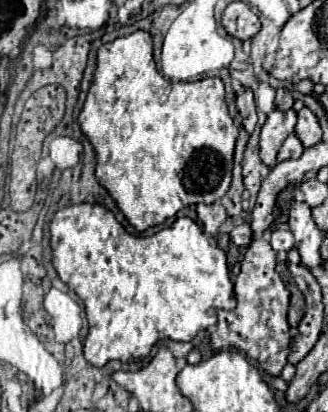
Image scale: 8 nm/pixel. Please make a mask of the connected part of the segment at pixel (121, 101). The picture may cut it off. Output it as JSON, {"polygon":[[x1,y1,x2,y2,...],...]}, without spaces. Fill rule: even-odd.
{"polygon":[[136,31,132,35,126,37,118,37,106,45,102,45,98,49,98,67,94,71,94,79,90,85,90,91,86,95,84,107,78,115,78,123,82,133,90,139,90,143,96,149,96,157,98,157,98,165,96,165,96,177,102,183,102,187,106,187,106,191,112,195,112,199,118,203,120,211,124,213,124,217,128,219,128,223,136,229,136,231,146,231,148,227,160,225,166,219,174,217,180,209,196,205,196,203,214,203,220,197,224,197,224,193,230,187,232,181,232,157,234,157,234,145,236,145,236,137,238,137,238,129,228,113,226,101,224,101,224,83,220,81,220,77,206,77,202,81,196,83,172,83,168,81,164,75,160,75,160,71,156,69,156,61,152,57,154,45,152,45,152,35,148,31]]}

